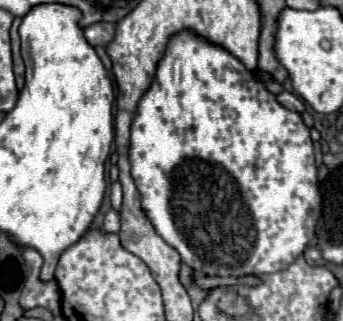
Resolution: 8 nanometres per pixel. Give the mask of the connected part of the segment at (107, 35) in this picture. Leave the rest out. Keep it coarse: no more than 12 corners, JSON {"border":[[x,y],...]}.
{"border":[[94,23],[84,29],[92,47],[114,39],[114,23]]}

